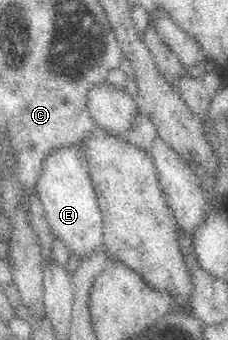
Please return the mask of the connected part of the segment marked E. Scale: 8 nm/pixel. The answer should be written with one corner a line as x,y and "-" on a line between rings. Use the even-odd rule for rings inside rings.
70,144
53,151
43,165
43,175
35,189
43,205
46,226
50,228
53,237
58,237
75,258
91,256
103,243
103,222
87,169
79,159
79,149

